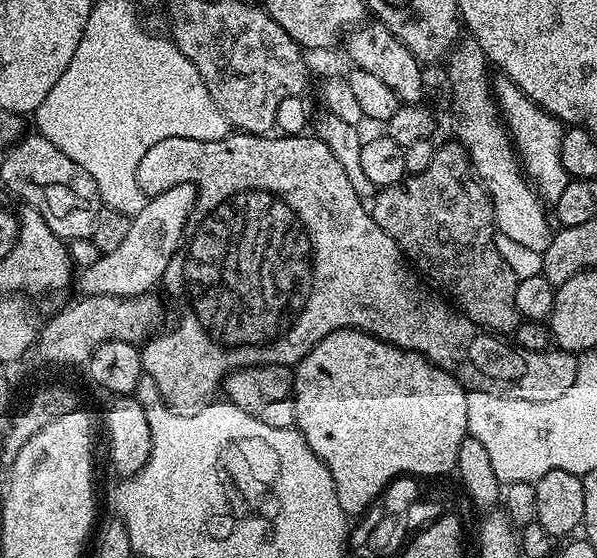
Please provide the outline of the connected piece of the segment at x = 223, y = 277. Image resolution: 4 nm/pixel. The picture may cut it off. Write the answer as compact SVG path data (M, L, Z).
M231 131L220 141L170 137L153 143L153 147L149 147L149 151L145 151L145 155L141 155L141 166L149 167L149 165L172 165L175 169L184 169L192 177L188 178L197 186L195 202L187 216L179 250L169 259L169 267L165 267L161 278L161 289L167 292L166 300L169 305L169 300L171 300L171 305L175 308L175 325L169 326L160 337L148 336L141 345L142 372L153 379L161 399L172 413L200 413L204 407L216 400L224 377L232 369L244 369L254 365L290 365L292 367L298 365L299 360L306 353L313 351L313 347L317 347L317 343L321 343L321 339L325 339L325 335L338 329L360 329L361 332L372 333L374 337L387 341L390 345L419 353L422 357L428 357L438 369L444 369L449 375L453 375L453 379L457 379L468 390L480 389L505 397L527 397L530 394L530 389L535 392L532 394L547 395L558 390L560 386L566 387L575 382L575 372L579 369L579 357L576 354L567 353L558 347L538 353L537 351L525 351L511 343L506 345L503 342L506 340L502 336L479 328L464 313L459 312L454 304L448 303L442 296L432 292L430 288L423 289L424 282L417 276L416 270L405 260L403 252L399 250L399 244L388 233L381 231L381 227L377 227L365 201L353 191L344 168L337 163L333 152L318 136L260 135Z

